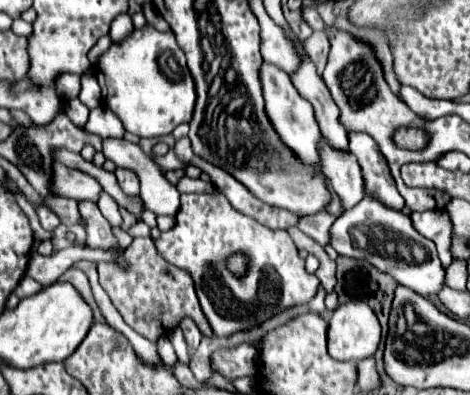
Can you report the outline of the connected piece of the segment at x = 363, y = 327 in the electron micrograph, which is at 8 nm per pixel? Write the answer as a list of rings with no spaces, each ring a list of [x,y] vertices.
[[[352,300],[332,312],[328,324],[328,352],[334,360],[360,362],[374,356],[380,344],[380,324],[368,304]]]

